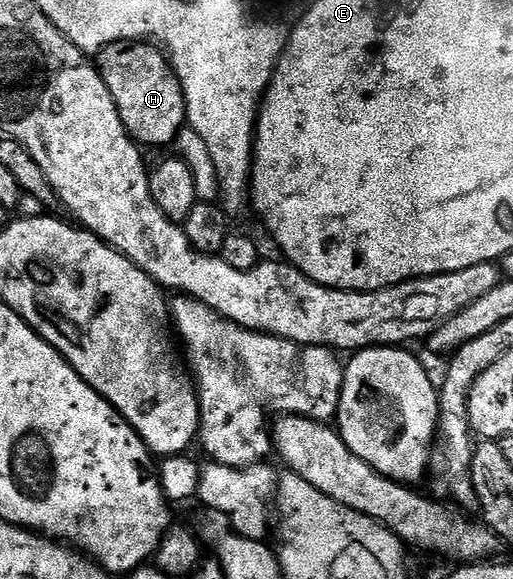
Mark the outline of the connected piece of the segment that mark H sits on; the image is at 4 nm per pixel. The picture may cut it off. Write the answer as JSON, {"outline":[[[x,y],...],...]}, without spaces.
{"outline":[[[149,42],[109,44],[96,53],[95,67],[101,73],[107,90],[111,90],[123,126],[138,145],[172,145],[176,141],[187,124],[185,99],[169,57],[160,47]]]}

